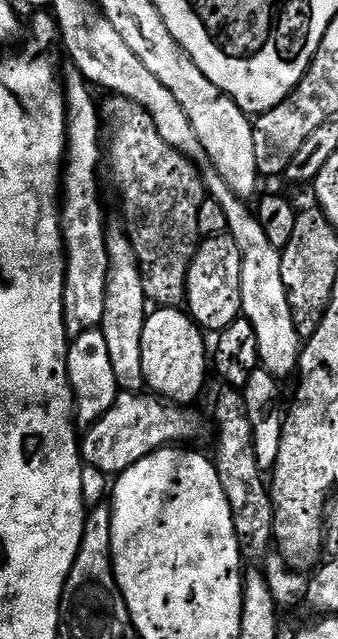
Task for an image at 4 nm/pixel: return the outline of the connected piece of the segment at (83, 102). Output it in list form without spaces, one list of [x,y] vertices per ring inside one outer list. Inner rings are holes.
[[[76,70],[63,76],[63,97],[67,113],[67,147],[63,165],[63,187],[59,193],[61,239],[65,241],[65,328],[70,337],[98,327],[103,318],[103,298],[107,298],[107,242],[105,214],[97,194],[97,166],[103,162],[103,118],[98,101],[93,101],[90,85]]]

